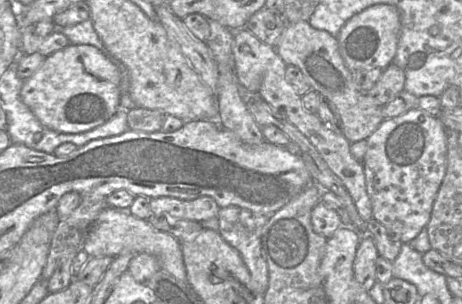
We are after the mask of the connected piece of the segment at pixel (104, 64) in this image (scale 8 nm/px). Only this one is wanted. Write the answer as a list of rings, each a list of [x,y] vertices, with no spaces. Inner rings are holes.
[[[68,45],[45,57],[39,69],[21,88],[21,99],[44,126],[65,134],[92,130],[110,120],[120,110],[123,68],[91,45]]]

